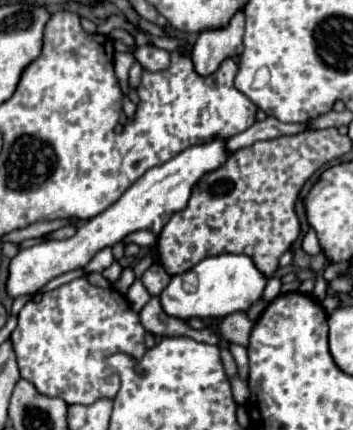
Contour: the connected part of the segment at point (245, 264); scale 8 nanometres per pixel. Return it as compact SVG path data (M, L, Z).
M220 254L204 258L194 266L198 274L198 290L194 294L184 292L182 276L172 276L170 284L160 294L160 304L168 316L190 320L190 318L224 318L226 314L248 310L256 300L262 298L266 276L258 272L254 262L244 254Z

